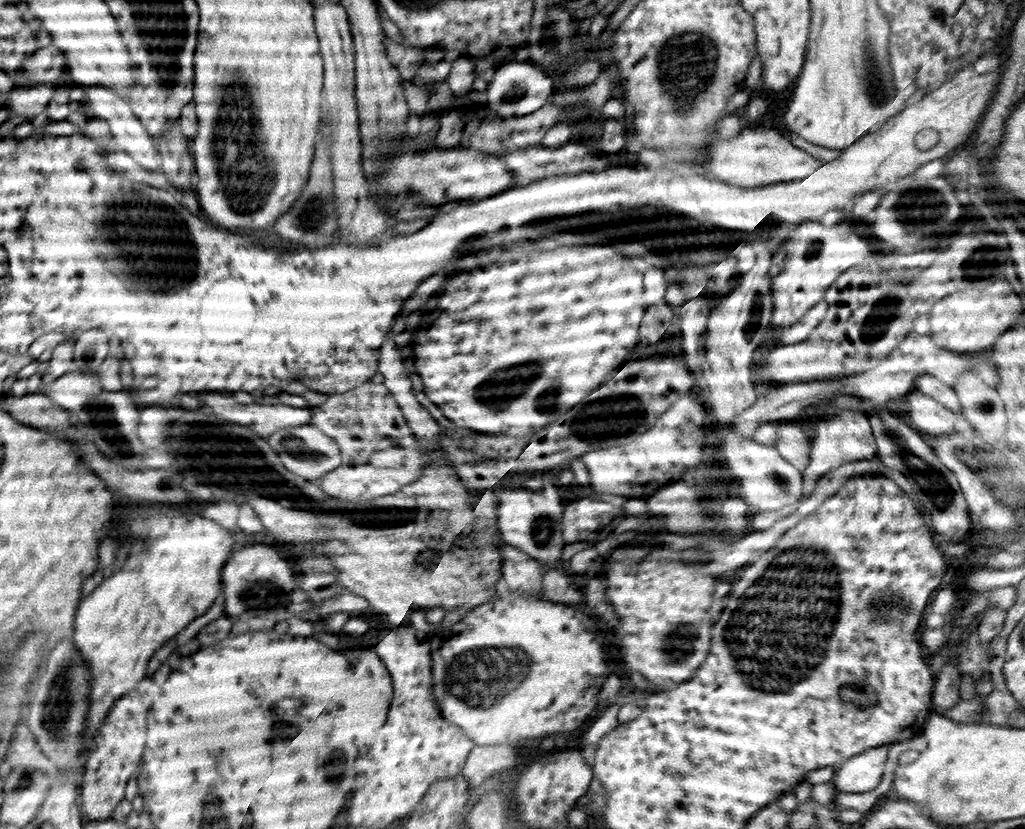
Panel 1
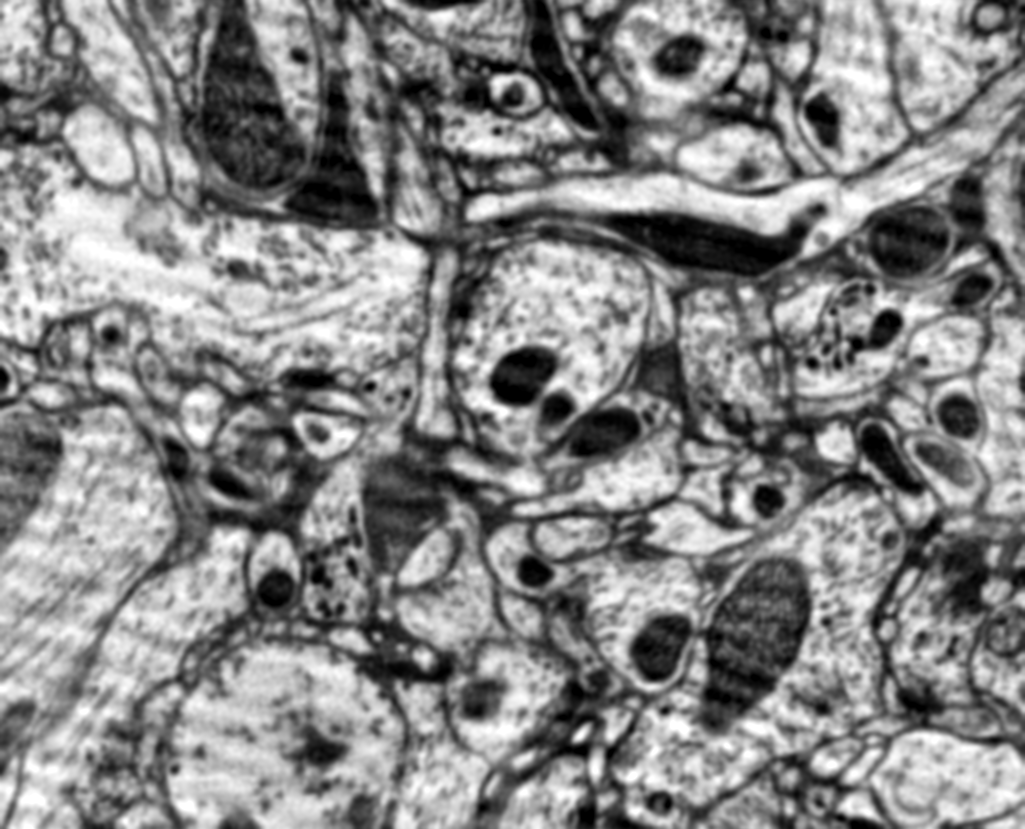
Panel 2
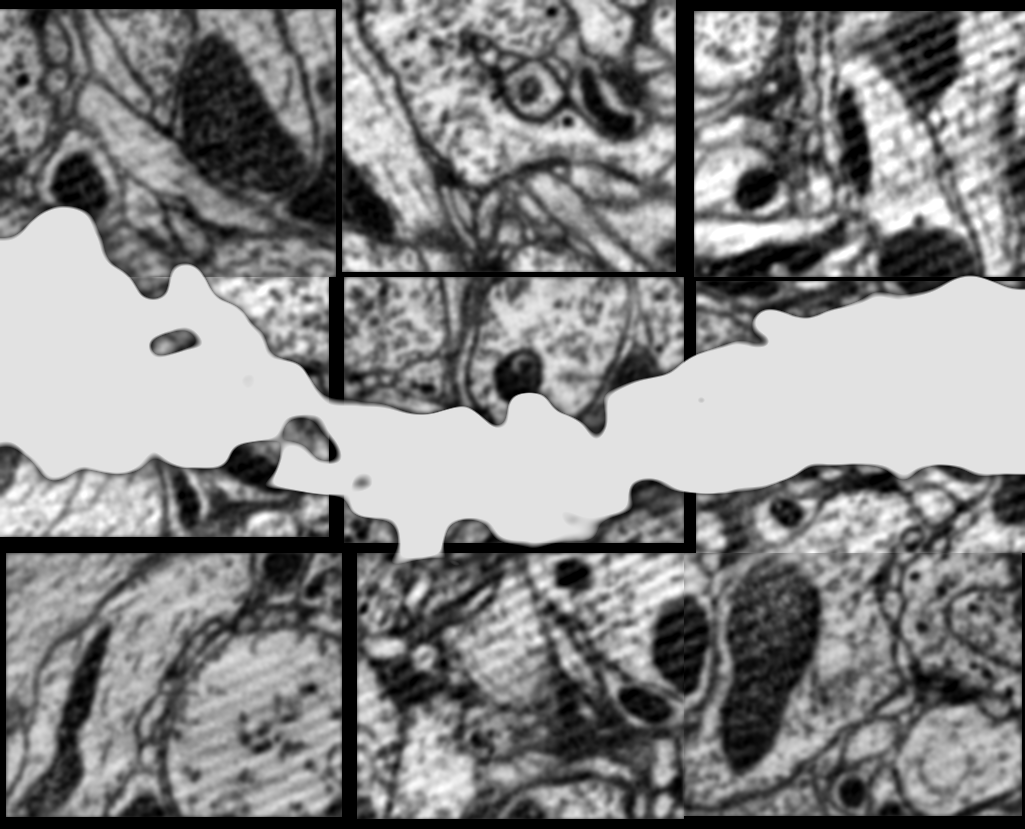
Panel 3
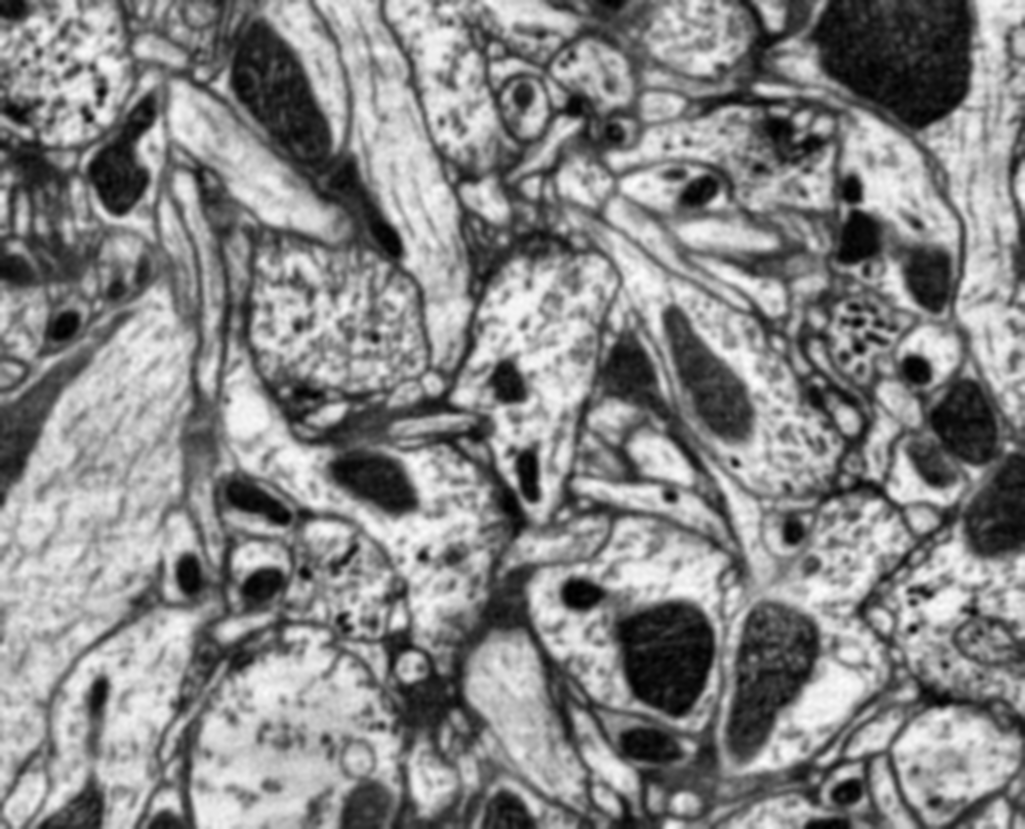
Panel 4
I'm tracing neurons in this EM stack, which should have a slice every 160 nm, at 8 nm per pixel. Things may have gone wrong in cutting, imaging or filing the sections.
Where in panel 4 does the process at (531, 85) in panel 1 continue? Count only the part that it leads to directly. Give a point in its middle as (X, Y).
(524, 105)

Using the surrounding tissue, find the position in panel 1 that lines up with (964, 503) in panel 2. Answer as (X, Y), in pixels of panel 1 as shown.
(997, 510)

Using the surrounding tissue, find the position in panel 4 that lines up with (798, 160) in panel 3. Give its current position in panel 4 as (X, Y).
(768, 160)

